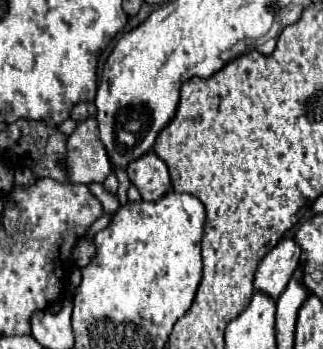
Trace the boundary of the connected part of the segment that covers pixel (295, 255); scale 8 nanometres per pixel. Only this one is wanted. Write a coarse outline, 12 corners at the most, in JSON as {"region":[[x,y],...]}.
{"region":[[281,239],[259,263],[255,289],[279,297],[301,247]]}

